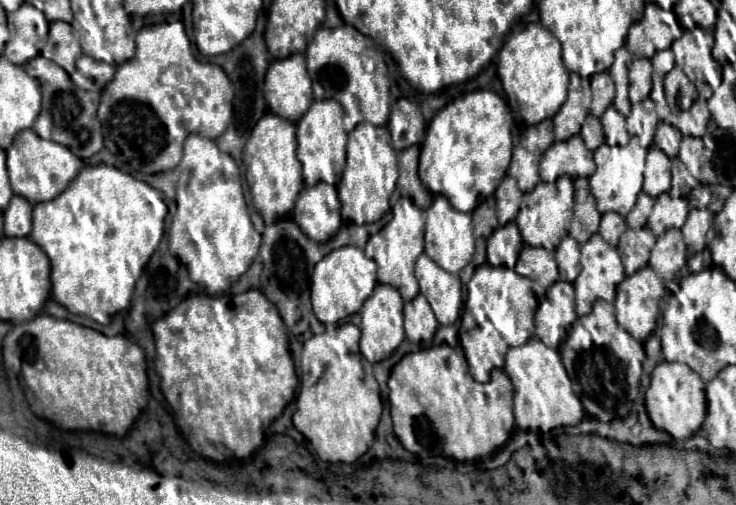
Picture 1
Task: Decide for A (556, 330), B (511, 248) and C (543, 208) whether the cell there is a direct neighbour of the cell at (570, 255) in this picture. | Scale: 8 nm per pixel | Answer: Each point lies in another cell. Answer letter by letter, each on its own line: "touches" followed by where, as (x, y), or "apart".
A: touches (565, 280)
B: apart
C: touches (560, 242)

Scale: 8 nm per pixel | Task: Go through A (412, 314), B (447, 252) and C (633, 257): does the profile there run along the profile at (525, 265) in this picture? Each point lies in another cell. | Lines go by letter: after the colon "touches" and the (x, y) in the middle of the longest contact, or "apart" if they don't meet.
A: apart
B: apart
C: apart

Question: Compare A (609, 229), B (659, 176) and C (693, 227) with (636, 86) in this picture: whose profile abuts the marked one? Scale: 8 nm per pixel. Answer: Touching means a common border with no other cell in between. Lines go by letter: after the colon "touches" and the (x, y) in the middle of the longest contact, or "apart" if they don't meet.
A: apart
B: apart
C: apart

